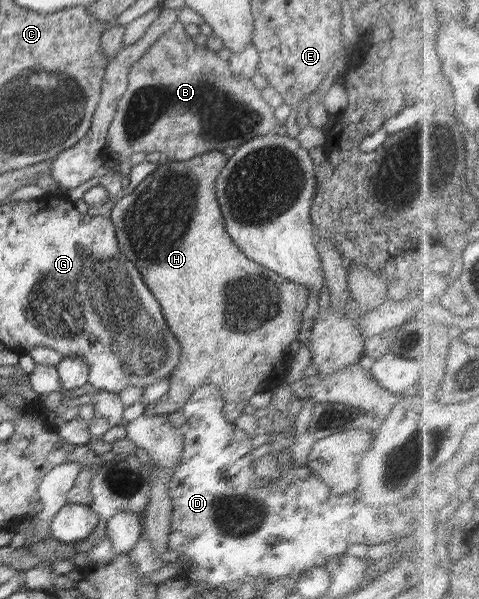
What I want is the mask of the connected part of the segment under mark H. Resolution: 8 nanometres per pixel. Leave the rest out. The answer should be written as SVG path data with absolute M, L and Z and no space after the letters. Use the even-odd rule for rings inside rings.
M220 150L201 154L189 161L170 160L163 163L161 158L162 165L150 173L132 193L110 206L108 215L114 224L120 250L138 267L144 283L161 305L170 331L182 347L180 363L168 377L170 391L176 391L174 395L186 393L186 397L190 398L196 388L212 383L206 379L224 379L216 383L224 383L224 389L230 389L234 395L242 395L242 401L228 401L225 405L228 410L225 419L234 422L244 413L252 395L265 390L273 391L283 381L291 358L285 350L292 341L297 340L308 291L304 287L293 286L288 278L246 257L226 232L221 207L215 195L215 182L228 161L229 158ZM246 357L256 363L256 385L250 385L250 381L236 385L238 369L234 375L234 363L236 367L242 367L242 359Z

